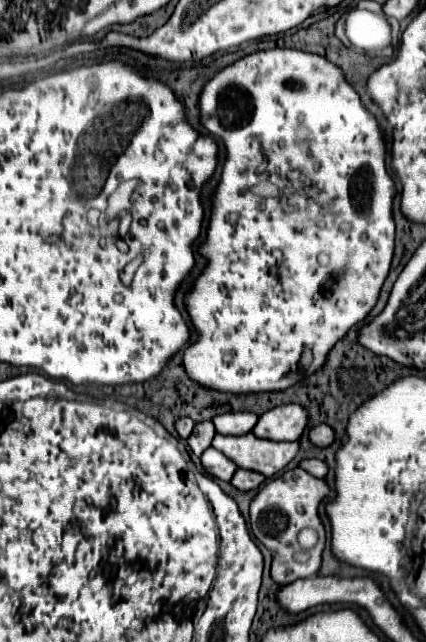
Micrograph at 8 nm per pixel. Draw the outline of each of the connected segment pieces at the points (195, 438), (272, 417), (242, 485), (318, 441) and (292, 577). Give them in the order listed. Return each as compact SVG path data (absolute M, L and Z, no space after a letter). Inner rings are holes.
M200 422L200 424L194 426L194 432L192 432L192 436L188 438L188 444L190 444L192 452L200 458L202 452L212 446L212 438L214 438L214 436L216 436L214 424L212 424L212 422Z
M282 404L262 414L252 432L258 438L266 440L296 442L302 438L306 424L308 424L306 408L300 408L300 404Z
M238 470L232 478L232 484L234 488L238 490L256 490L262 482L266 480L266 476L258 474L258 472L252 472L252 470Z
M318 424L316 428L310 430L310 440L320 448L330 446L334 442L334 438L336 438L336 434L334 434L334 430L328 428L328 424Z
M294 468L294 470L288 470L286 474L282 474L280 478L268 482L252 500L250 528L252 528L254 536L268 550L274 552L272 578L278 584L292 584L300 578L312 578L320 572L322 552L324 552L324 544L326 544L326 530L324 530L318 508L320 508L322 500L328 496L328 492L330 492L330 488L324 478L316 478L316 476L310 476L302 468ZM302 528L314 528L314 530L318 530L318 536L320 536L318 544L314 548L306 550L306 558L298 556L304 552L298 544L298 532Z

